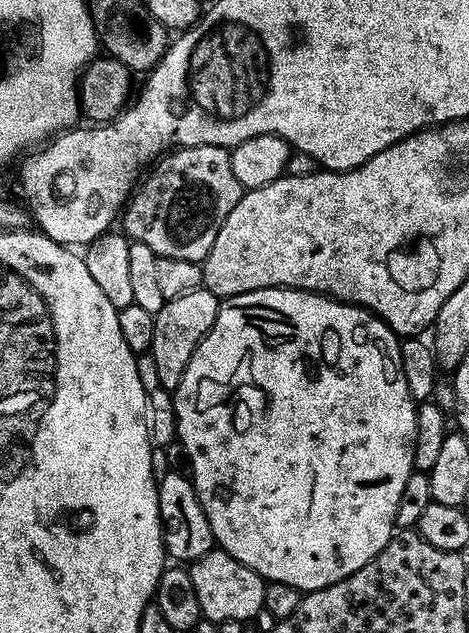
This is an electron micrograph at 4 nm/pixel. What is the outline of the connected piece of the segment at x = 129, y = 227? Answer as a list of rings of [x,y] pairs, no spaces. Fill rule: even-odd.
[[[186,145],[164,154],[144,174],[123,210],[125,236],[130,241],[147,243],[157,257],[204,262],[211,243],[215,243],[215,235],[219,235],[219,227],[223,227],[223,219],[231,215],[231,207],[239,203],[243,192],[239,179],[235,179],[235,171],[231,171],[229,154],[230,150],[224,145]]]

